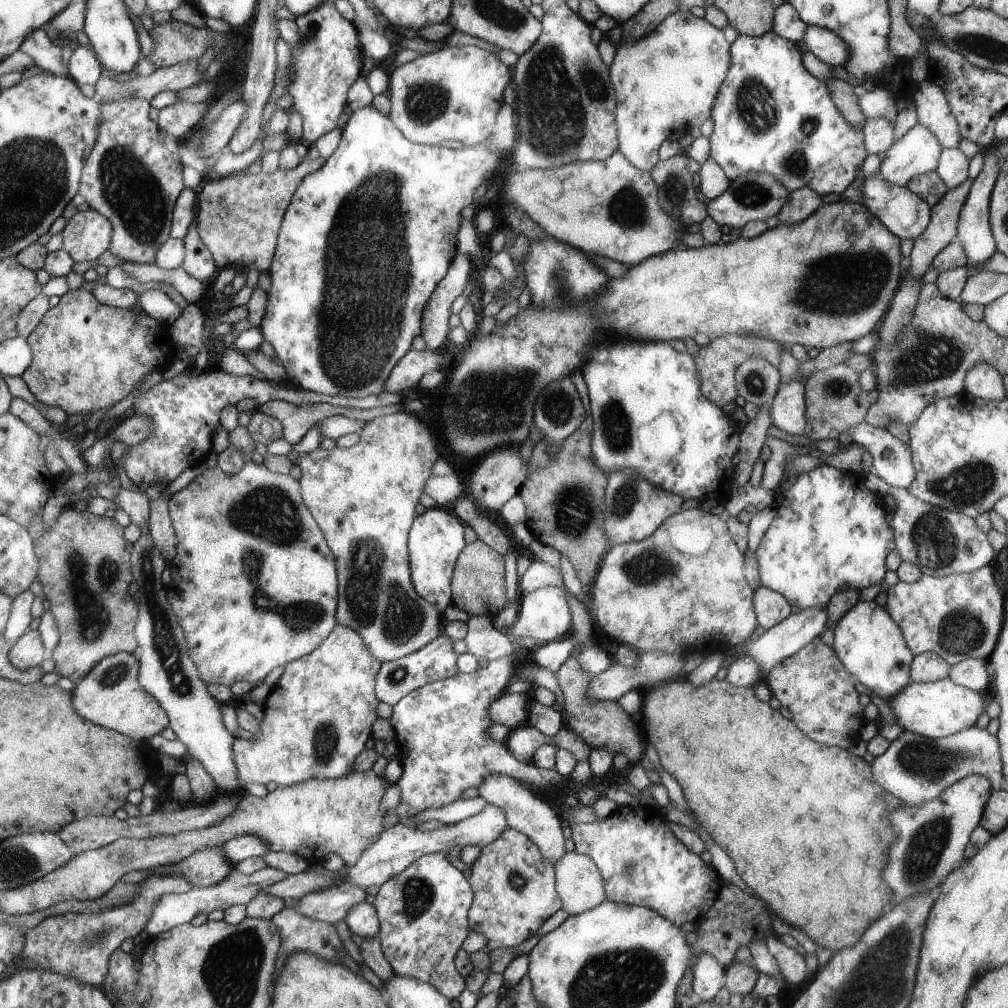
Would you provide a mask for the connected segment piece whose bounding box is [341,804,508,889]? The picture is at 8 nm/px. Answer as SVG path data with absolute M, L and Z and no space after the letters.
M488 805L481 813L468 817L457 823L449 823L433 831L419 831L406 823L399 821L386 829L384 834L371 847L368 847L360 857L358 863L347 866L341 883L352 883L368 888L373 884L384 884L396 874L406 870L415 860L430 853L445 853L454 846L467 847L470 845L482 848L497 838L508 828L504 812L497 806Z

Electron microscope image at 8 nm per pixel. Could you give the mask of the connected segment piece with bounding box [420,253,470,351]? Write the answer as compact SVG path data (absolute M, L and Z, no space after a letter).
M459 253L452 260L448 272L432 291L423 310L421 318L421 336L426 349L436 351L442 344L446 345L448 336L448 319L452 314L450 306L464 290L470 274L468 255Z

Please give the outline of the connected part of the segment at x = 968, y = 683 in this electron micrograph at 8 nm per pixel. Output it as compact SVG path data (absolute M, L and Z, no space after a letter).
M969 658L951 665L948 678L954 684L975 690L979 693L988 691L991 687L990 668L987 661Z

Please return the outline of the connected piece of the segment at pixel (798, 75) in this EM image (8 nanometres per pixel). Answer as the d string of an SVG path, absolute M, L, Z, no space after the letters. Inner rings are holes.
M770 31L761 37L739 35L732 43L731 71L727 72L719 88L711 120L714 124L709 136L710 156L719 164L730 181L747 172L768 173L775 176L789 191L811 188L821 197L843 192L856 180L869 152L865 147L862 129L846 121L830 97L825 82L814 78L804 66L803 54L794 41Z

